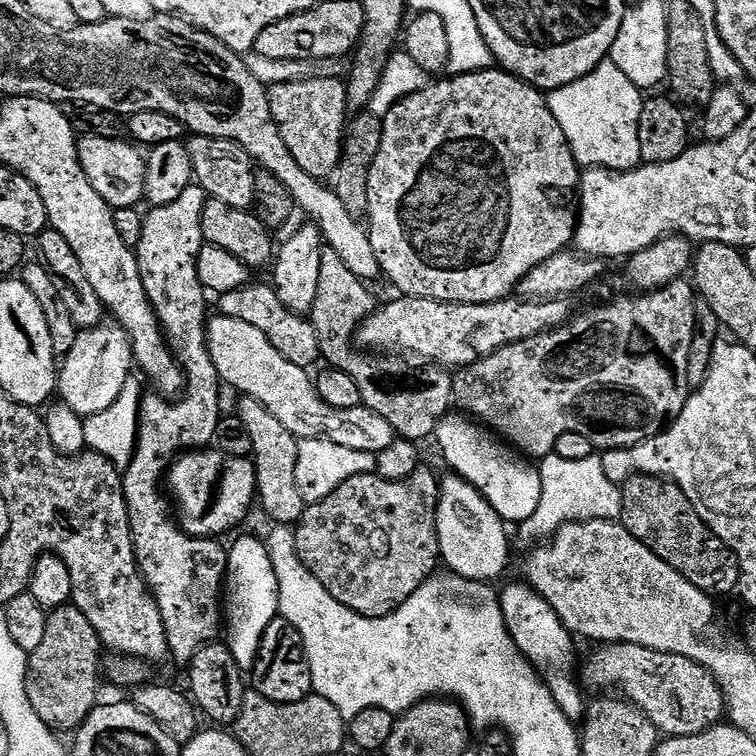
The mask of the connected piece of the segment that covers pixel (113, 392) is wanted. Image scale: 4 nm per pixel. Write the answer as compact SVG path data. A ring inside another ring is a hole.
M101 322L97 328L77 331L74 346L63 357L58 372L59 399L83 418L93 416L112 405L133 372L132 343L126 330L115 322Z

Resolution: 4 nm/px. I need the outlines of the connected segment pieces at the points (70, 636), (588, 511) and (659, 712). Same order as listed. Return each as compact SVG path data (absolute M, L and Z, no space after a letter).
M53 552L40 556L27 592L38 606L51 611L46 622L46 638L42 638L38 650L31 652L28 658L26 694L30 698L30 706L34 706L34 714L38 714L42 722L49 724L57 733L72 734L98 703L96 691L100 688L100 676L102 680L102 645L94 626L90 626L88 615L75 603L64 604L71 596L73 599L74 574L70 566L66 566L63 556L55 556Z
M555 454L551 456L545 456L539 461L538 467L540 469L540 477L542 478L542 498L538 502L538 510L534 510L534 514L530 514L528 520L523 521L519 525L520 536L524 540L536 540L532 542L540 542L545 538L550 538L557 532L557 530L563 526L563 524L572 524L575 520L620 520L620 515L622 514L622 502L624 501L624 493L622 491L621 485L610 482L610 478L606 478L606 470L604 469L603 459L599 455L593 454L588 458L582 458L581 461L571 461L567 458L558 457Z
M601 643L588 656L584 664L584 678L582 680L592 688L617 688L619 695L644 712L644 717L657 728L665 737L689 736L702 734L702 730L712 728L725 719L724 692L718 686L709 672L698 662L678 654L666 654L658 650L650 650L646 646L637 644Z

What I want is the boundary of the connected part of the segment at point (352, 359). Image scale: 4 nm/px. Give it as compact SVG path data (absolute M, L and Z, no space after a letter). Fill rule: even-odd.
M325 247L322 267L318 271L318 298L314 298L310 319L318 334L323 363L350 374L350 378L358 382L363 407L374 410L374 414L382 414L382 418L394 426L397 437L413 442L421 442L427 436L429 439L435 433L440 419L449 415L453 407L453 373L439 366L420 366L424 368L409 376L388 376L392 372L392 364L384 357L387 355L361 350L354 343L356 329L368 317L369 312L376 311L378 307L378 300L372 297L372 292L368 289L371 287L350 274L342 258L338 258L338 254L334 254L330 247Z

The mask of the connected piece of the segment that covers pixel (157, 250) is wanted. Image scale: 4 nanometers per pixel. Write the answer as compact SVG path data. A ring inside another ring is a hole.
M193 182L190 186L186 186L186 190L182 190L181 196L176 201L166 202L166 206L152 208L150 214L147 213L143 217L141 241L134 249L138 270L146 286L146 294L150 298L152 309L156 311L156 317L161 322L168 347L176 353L184 369L186 387L182 395L173 400L159 394L145 395L141 399L140 425L136 435L134 458L130 466L122 472L124 497L128 507L132 541L136 547L136 564L144 575L144 581L148 583L148 589L152 591L152 599L158 602L164 633L168 636L168 651L171 659L173 661L176 659L181 666L191 664L194 654L202 650L202 646L213 643L221 635L222 593L225 591L229 551L225 545L220 545L219 539L189 536L174 519L169 497L162 487L162 481L178 454L185 450L203 450L215 441L218 422L222 415L220 409L222 381L208 349L210 311L208 312L207 298L209 297L206 295L203 282L199 280L199 252L206 245L202 234L202 210L209 198L208 193L204 192L199 184Z

